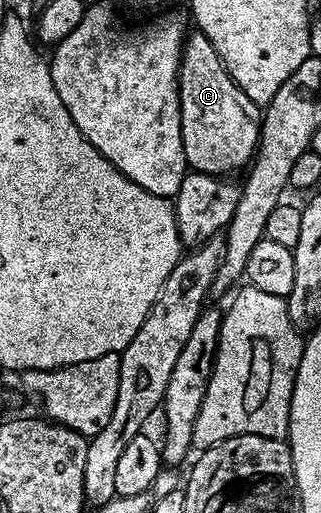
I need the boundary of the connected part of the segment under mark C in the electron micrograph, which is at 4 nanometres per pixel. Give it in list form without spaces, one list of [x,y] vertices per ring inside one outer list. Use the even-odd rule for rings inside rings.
[[[200,31],[188,34],[181,50],[181,72],[177,74],[179,107],[181,108],[181,134],[185,163],[190,170],[214,175],[233,175],[236,169],[244,170],[252,162],[261,139],[262,110],[231,79],[227,67],[219,59],[219,51],[211,47],[211,39]]]

